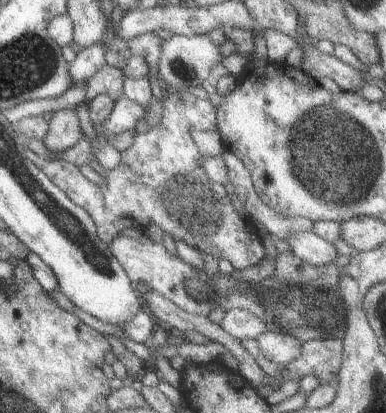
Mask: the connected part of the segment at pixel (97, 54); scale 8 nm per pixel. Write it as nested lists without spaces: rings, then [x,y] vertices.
[[[105,34],[92,45],[86,45],[80,52],[76,53],[76,58],[69,63],[67,72],[71,85],[84,84],[95,71],[98,71],[104,64]]]

